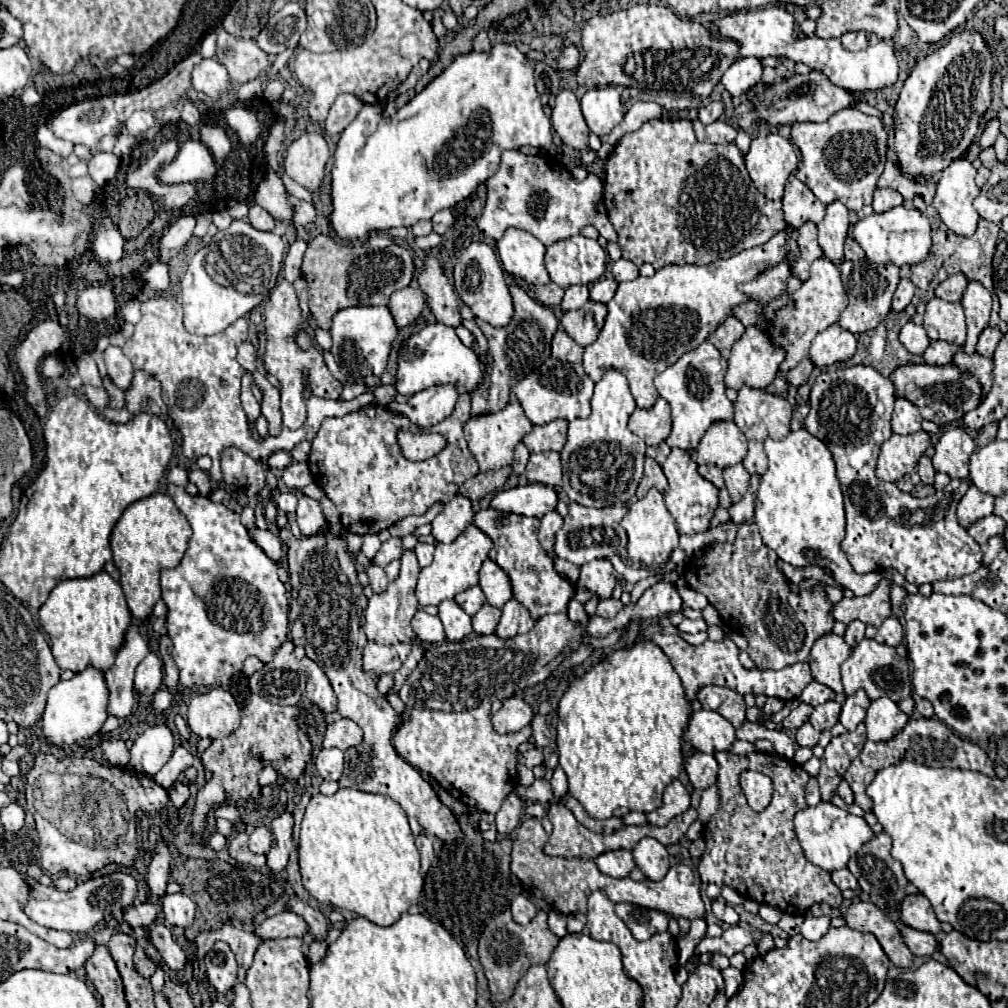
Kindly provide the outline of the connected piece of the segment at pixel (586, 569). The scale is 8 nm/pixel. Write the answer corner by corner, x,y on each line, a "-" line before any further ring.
602,558
602,560
588,562
580,568
578,584
596,592
600,598
610,598
618,580
620,574
612,568
612,564
606,558

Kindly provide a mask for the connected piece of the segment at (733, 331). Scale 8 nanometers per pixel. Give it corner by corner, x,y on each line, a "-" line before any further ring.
730,316
730,318
708,338
708,342
712,342
712,344
722,352
722,356
728,360
728,358
730,358
730,348
732,348
732,344
744,334
744,330
746,330
746,328
742,326
742,322

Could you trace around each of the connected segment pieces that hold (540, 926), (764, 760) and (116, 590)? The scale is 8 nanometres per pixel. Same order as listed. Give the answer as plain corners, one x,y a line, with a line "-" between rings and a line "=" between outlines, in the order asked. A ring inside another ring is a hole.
510,912
498,914
480,934
480,946
478,946
478,956
480,964
484,968
484,974
488,978
488,988
490,988
490,1000
492,1002
502,1002
508,1000
514,994
514,988
518,980
526,974
526,970
532,964
542,964
548,962
552,950
558,944
558,936
554,936
548,928
548,916
546,912
538,912
530,924
522,926
516,924
510,916
=
726,752
716,754
716,760
720,808
704,826
702,834
706,842
706,850
698,866
702,883
734,886
744,898
756,900
758,904
770,904
794,916
804,916
804,912
808,912
814,904
840,908
844,902
842,892
834,886
826,870
804,858
800,842
794,834
794,814
806,808
806,786
810,778
802,766
794,760
768,752
752,752
748,756
-
744,770
760,770
774,782
772,804
762,812
754,812
746,802
740,788
740,774
=
104,570
88,578
62,580
40,606
40,624
50,636
50,648
62,670
82,672
88,664
106,672
124,642
124,632
132,622
122,586

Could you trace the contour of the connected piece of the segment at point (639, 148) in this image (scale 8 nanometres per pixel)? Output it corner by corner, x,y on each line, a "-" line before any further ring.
648,120
636,132
626,134
606,162
604,204
618,232
622,258
636,266
644,262
650,262
654,268
668,264
710,264
760,246
786,228
782,204
758,192
744,166
744,154
736,144
698,142
690,120

